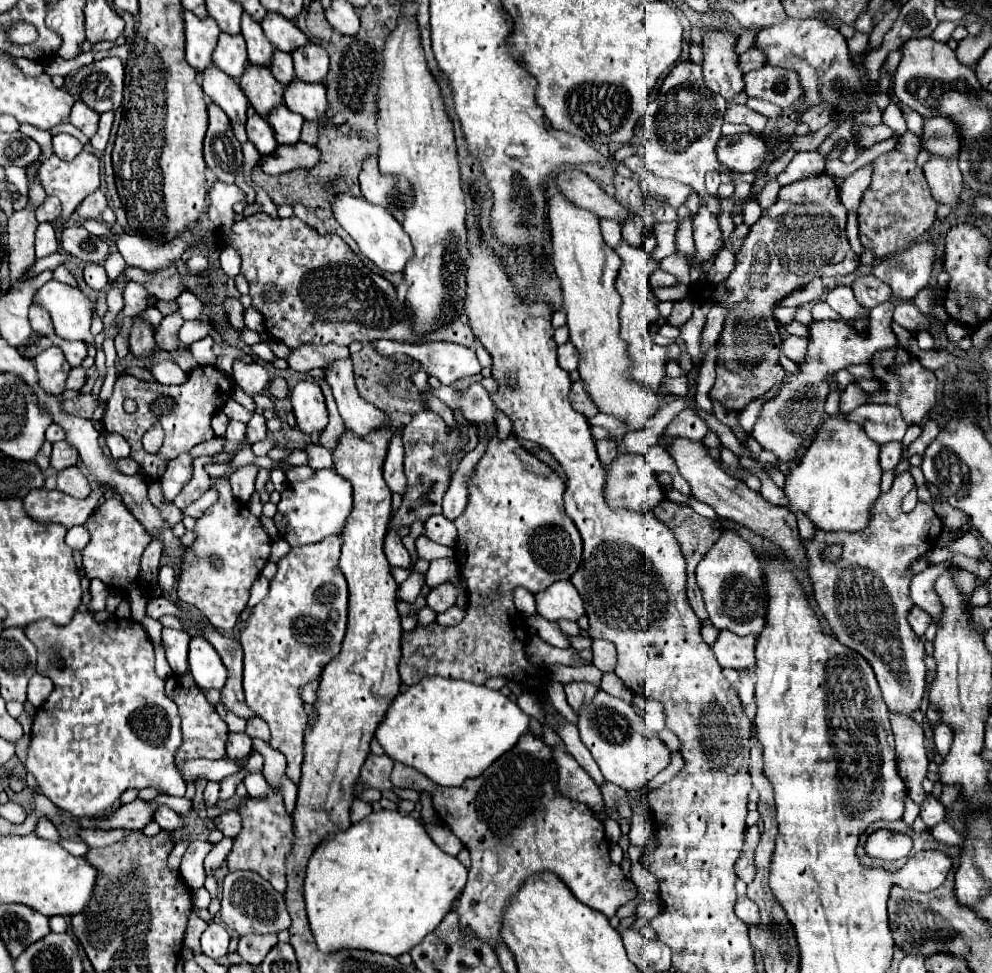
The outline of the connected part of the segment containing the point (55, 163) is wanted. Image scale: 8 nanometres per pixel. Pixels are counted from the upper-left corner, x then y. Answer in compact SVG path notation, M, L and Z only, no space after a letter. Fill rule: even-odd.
M81 151L73 161L61 161L59 157L51 155L47 161L43 161L43 165L39 167L39 179L41 179L41 185L45 189L47 195L55 195L61 199L61 205L63 205L63 213L61 217L53 223L55 227L63 225L65 221L69 221L71 213L77 209L77 205L89 195L93 193L97 187L99 187L99 181L101 181L101 169L99 169L99 159L89 153L89 151Z

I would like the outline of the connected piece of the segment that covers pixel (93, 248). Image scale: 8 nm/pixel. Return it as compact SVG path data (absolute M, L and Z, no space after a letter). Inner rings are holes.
M77 225L63 227L59 245L65 253L89 263L103 263L109 255L109 245L105 239L99 239L97 235L91 235L89 231Z

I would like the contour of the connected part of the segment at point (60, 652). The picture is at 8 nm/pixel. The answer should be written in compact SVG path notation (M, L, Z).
M91 611L85 613L75 613L73 619L67 625L55 625L49 619L43 621L35 621L31 625L25 627L25 635L29 637L29 641L33 641L33 645L39 651L39 659L37 659L37 673L45 675L53 681L55 689L49 695L49 699L37 709L35 721L33 721L33 731L31 731L31 747L29 747L29 757L27 757L27 771L31 771L39 783L39 787L43 789L43 795L47 799L51 799L59 809L77 815L77 817L103 817L105 813L109 813L109 809L113 807L113 803L121 797L121 793L129 787L135 789L143 789L143 787L155 787L159 791L165 791L167 795L175 795L175 797L183 797L185 795L185 781L179 777L179 771L175 769L175 751L181 743L181 719L177 715L177 707L175 703L165 695L165 681L159 679L155 675L155 655L153 655L153 643L149 641L145 629L139 623L133 621L121 621L117 623L113 635L109 633L99 633L99 621L95 621L95 615Z

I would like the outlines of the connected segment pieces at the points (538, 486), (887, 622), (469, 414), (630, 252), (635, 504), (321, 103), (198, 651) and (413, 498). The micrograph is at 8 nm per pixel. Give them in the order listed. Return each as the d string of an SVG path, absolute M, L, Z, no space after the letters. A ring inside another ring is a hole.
M493 425L491 431L493 437L487 443L483 457L479 459L473 473L467 475L467 507L455 519L455 527L459 531L455 559L461 567L461 575L469 579L467 615L459 625L453 627L441 627L439 623L431 623L427 627L417 625L415 631L403 635L403 657L399 663L399 675L401 681L407 685L415 685L425 675L463 679L477 685L483 685L489 677L505 677L509 681L523 683L535 689L545 689L549 681L547 671L531 665L525 657L525 633L519 625L519 615L515 611L511 593L519 585L529 589L531 593L537 593L547 589L555 581L571 579L581 561L581 535L571 517L565 513L565 483L555 475L555 471L539 461L535 455L525 451L513 435L509 435L507 439L499 439Z
M909 471L899 475L893 481L893 487L879 495L875 507L871 509L871 521L861 531L825 533L823 529L815 529L811 539L803 539L815 599L835 637L871 663L887 707L905 715L919 709L927 673L923 663L923 641L917 641L917 635L907 621L913 601L909 599L911 575L907 575L905 569L911 561L923 557L929 547L933 549L943 531L943 523L929 503L919 501L909 513L901 509L903 497L913 487L915 481ZM833 541L843 545L843 557L839 563L829 565L823 561L821 551Z
M473 383L463 393L457 393L453 387L439 387L439 389L431 387L431 393L439 397L441 401L445 401L453 411L461 409L469 423L483 423L483 421L493 423L495 421L497 407L489 399L489 393L485 391L481 383Z
M621 241L615 247L615 253L619 253L619 257L623 261L621 269L619 269L619 275L617 275L617 281L615 281L615 287L617 287L617 291L623 299L621 313L619 313L619 317L621 317L621 337L627 341L629 355L635 361L633 377L635 377L635 381L641 381L643 385L647 385L651 391L655 389L657 393L663 393L661 391L661 381L665 377L665 363L667 363L667 359L679 357L681 349L675 343L671 343L667 347L655 345L651 335L649 335L649 323L659 317L659 311L657 311L659 299L655 297L655 293L651 289L649 277L655 269L659 269L659 261L653 261L651 255L643 247L631 247L627 241Z
M621 455L607 467L605 497L611 509L635 513L653 511L663 491L643 455Z
M293 79L285 87L285 105L303 115L307 121L317 121L327 111L327 99L325 99L325 85L323 83L307 83L301 79Z
M195 635L189 643L189 673L201 689L221 691L227 679L227 669L219 653L201 635Z
M423 409L413 415L409 425L403 427L403 445L407 493L403 497L403 505L395 515L395 521L391 523L395 531L399 531L399 527L411 527L415 519L427 521L427 517L441 513L441 499L449 487L449 459L457 455L457 449L467 449L467 437L457 429L449 433L445 421L437 413Z

